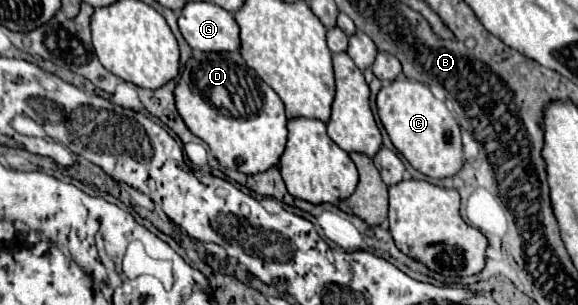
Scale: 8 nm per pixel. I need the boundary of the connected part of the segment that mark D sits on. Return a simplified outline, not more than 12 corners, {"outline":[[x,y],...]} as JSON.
{"outline":[[192,50],[174,98],[222,166],[286,144],[284,104],[240,52]]}

